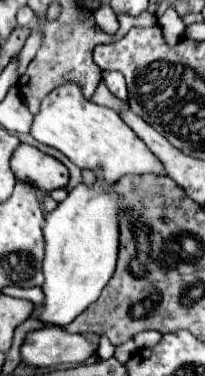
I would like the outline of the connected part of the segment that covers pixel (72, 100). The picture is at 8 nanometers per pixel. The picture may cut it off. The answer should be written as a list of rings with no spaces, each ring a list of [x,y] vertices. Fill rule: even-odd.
[[[77,83],[61,85],[43,99],[41,111],[35,115],[31,135],[39,143],[61,151],[79,169],[93,171],[105,183],[115,183],[123,175],[167,175],[159,157],[155,157],[151,149],[133,133],[133,129],[121,121],[119,113],[87,101]]]

